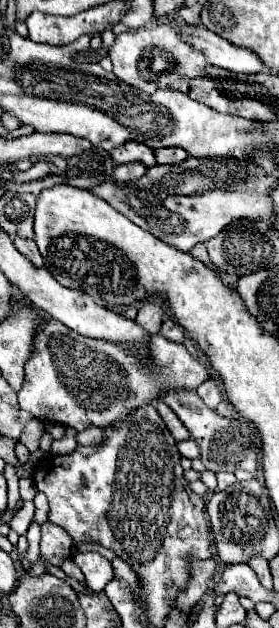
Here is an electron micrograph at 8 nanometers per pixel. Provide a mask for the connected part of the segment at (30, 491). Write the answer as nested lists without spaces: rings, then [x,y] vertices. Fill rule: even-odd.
[[[21,478],[19,480],[19,492],[21,492],[21,500],[33,500],[35,496],[35,486],[33,486],[33,480],[31,478]]]

